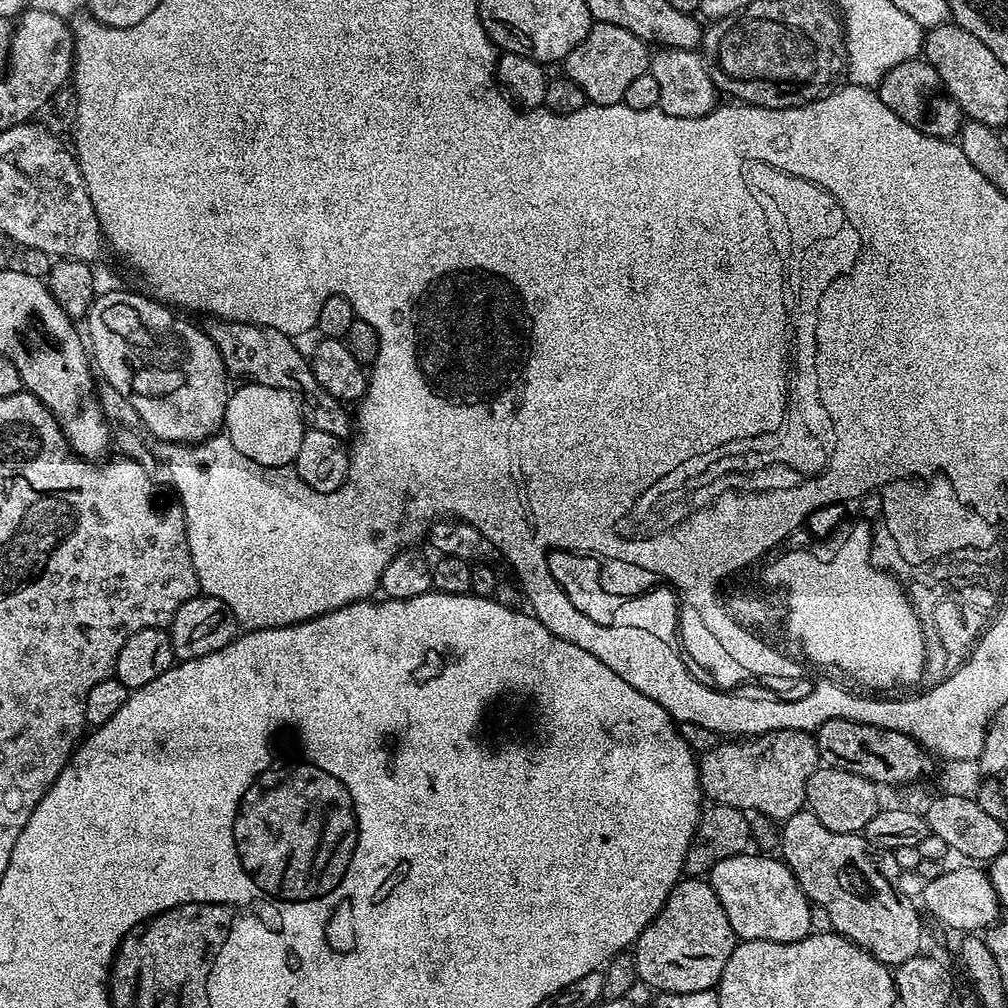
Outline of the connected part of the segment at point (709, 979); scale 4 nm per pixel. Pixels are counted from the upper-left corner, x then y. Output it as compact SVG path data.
M684 878L674 886L660 913L648 923L646 930L642 930L636 940L636 975L657 993L706 992L719 985L722 970L726 970L726 962L730 962L730 954L737 943L730 918L726 918L726 910L722 910L722 902L718 902L718 894L714 894L711 883L704 878Z

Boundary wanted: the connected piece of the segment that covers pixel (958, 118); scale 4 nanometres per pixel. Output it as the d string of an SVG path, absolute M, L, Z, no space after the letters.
M923 58L904 61L889 70L880 80L878 95L890 110L894 110L894 114L898 114L898 118L902 118L902 122L939 140L952 140L966 119L952 97L942 91L938 70Z

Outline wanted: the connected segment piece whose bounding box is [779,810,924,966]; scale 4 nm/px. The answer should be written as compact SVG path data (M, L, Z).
M807 810L793 814L789 820L783 821L781 828L784 829L780 832L779 855L794 874L798 886L802 886L808 895L809 901L828 915L832 923L829 924L831 931L839 932L850 942L867 950L875 960L889 966L921 955L920 943L924 940L924 928L920 925L920 916L911 898L900 889L902 871L891 851L877 848L863 834L826 830L815 814Z

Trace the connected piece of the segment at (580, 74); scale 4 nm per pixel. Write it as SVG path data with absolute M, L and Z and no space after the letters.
M596 22L586 34L586 38L582 38L582 42L578 42L578 46L574 46L574 50L570 50L570 54L564 57L562 63L565 77L572 80L574 86L578 86L578 90L582 90L587 103L619 104L623 101L630 82L634 82L634 78L642 78L642 74L649 71L650 48L645 41L630 34L630 30L622 30L622 26Z

